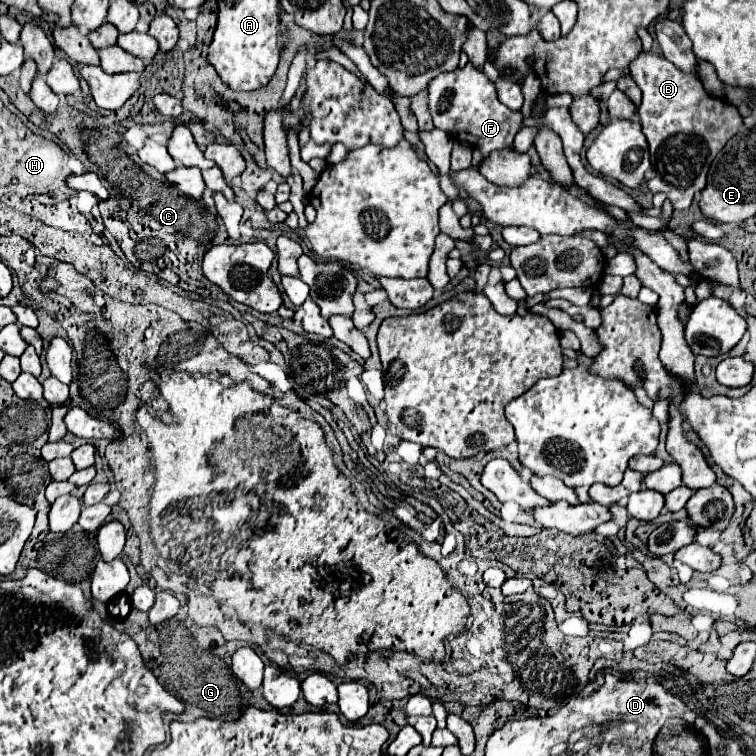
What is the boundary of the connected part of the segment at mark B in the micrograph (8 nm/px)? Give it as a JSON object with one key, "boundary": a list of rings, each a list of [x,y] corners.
{"boundary":[[[641,50],[629,64],[629,72],[643,92],[637,114],[651,152],[653,178],[647,186],[653,194],[665,192],[675,210],[685,210],[691,206],[693,196],[707,186],[711,162],[727,140],[737,134],[743,118],[729,102],[705,94],[701,80],[695,74],[679,70],[659,54]]]}

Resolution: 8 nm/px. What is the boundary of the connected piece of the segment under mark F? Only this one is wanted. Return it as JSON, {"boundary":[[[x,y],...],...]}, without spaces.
{"boundary":[[[471,64],[453,72],[439,74],[429,84],[429,108],[433,114],[435,128],[445,130],[459,142],[477,146],[483,154],[489,154],[491,150],[509,148],[517,130],[523,124],[521,112],[513,112],[505,104],[501,104],[493,82],[483,72],[475,70]]]}

